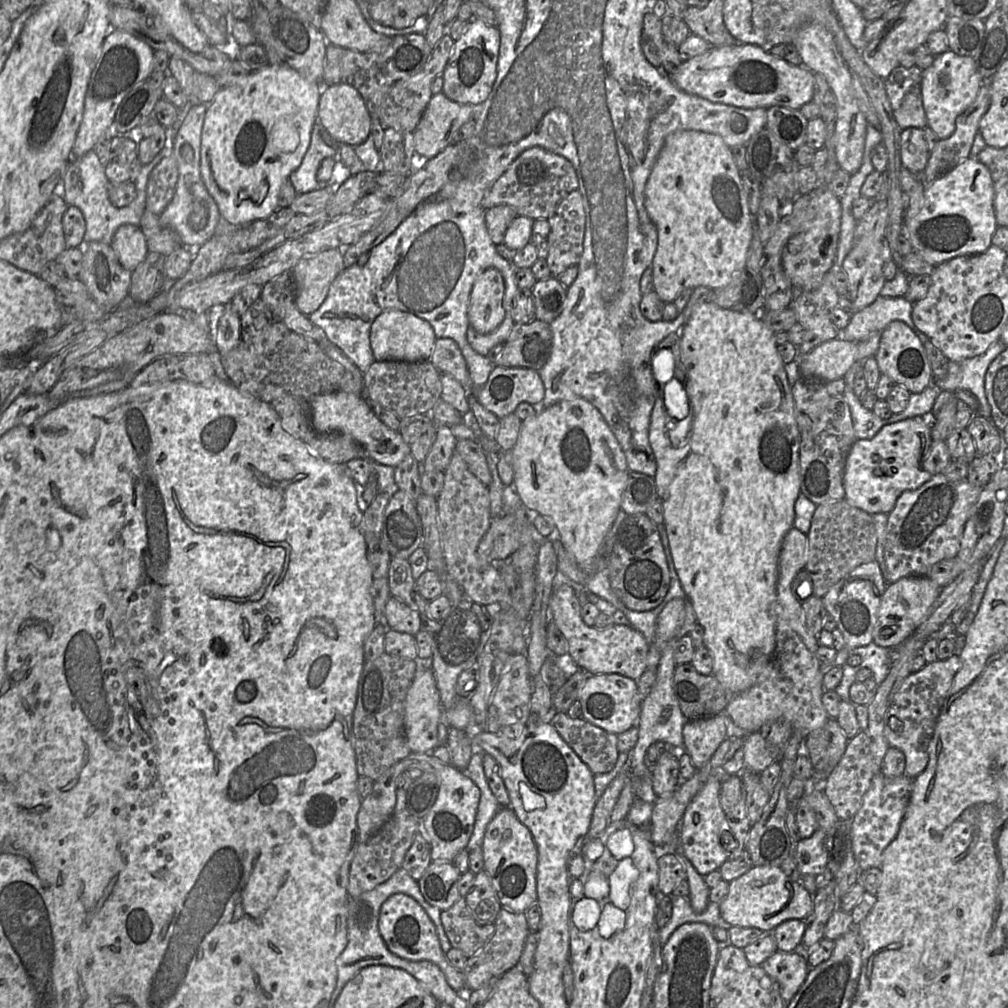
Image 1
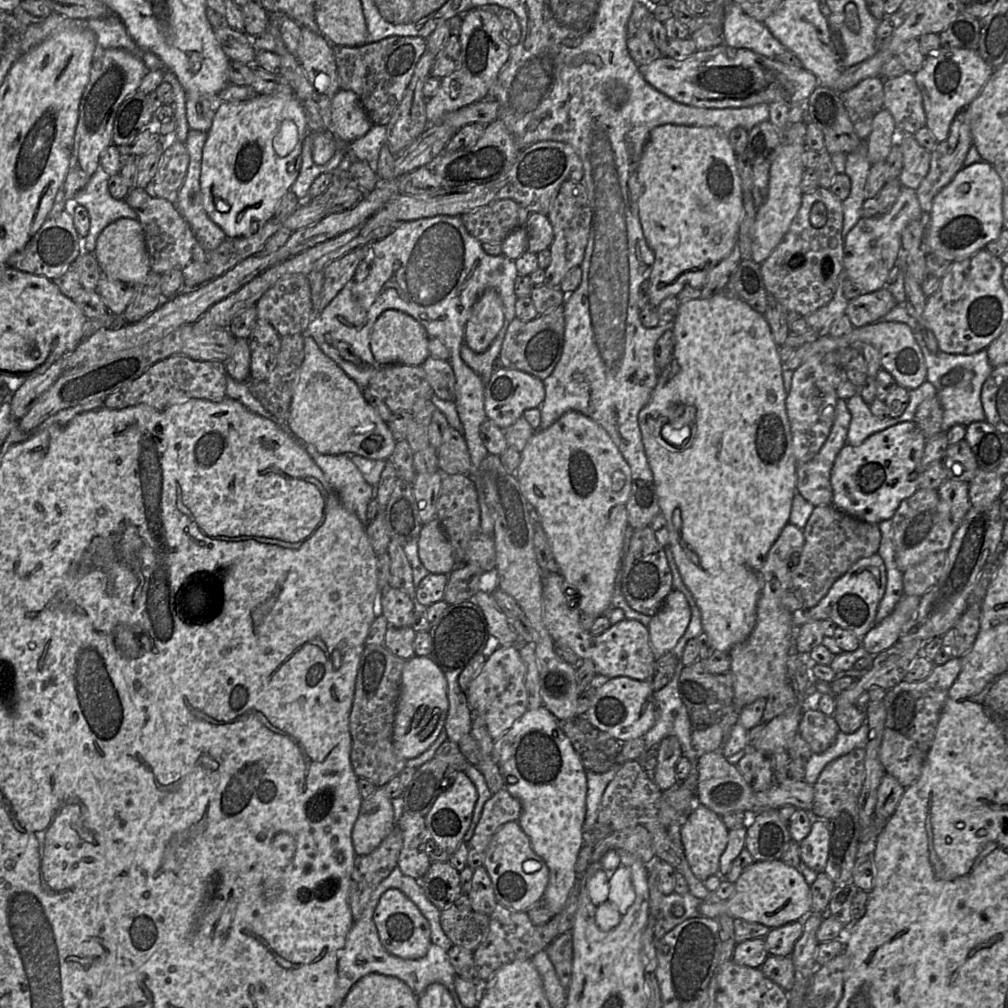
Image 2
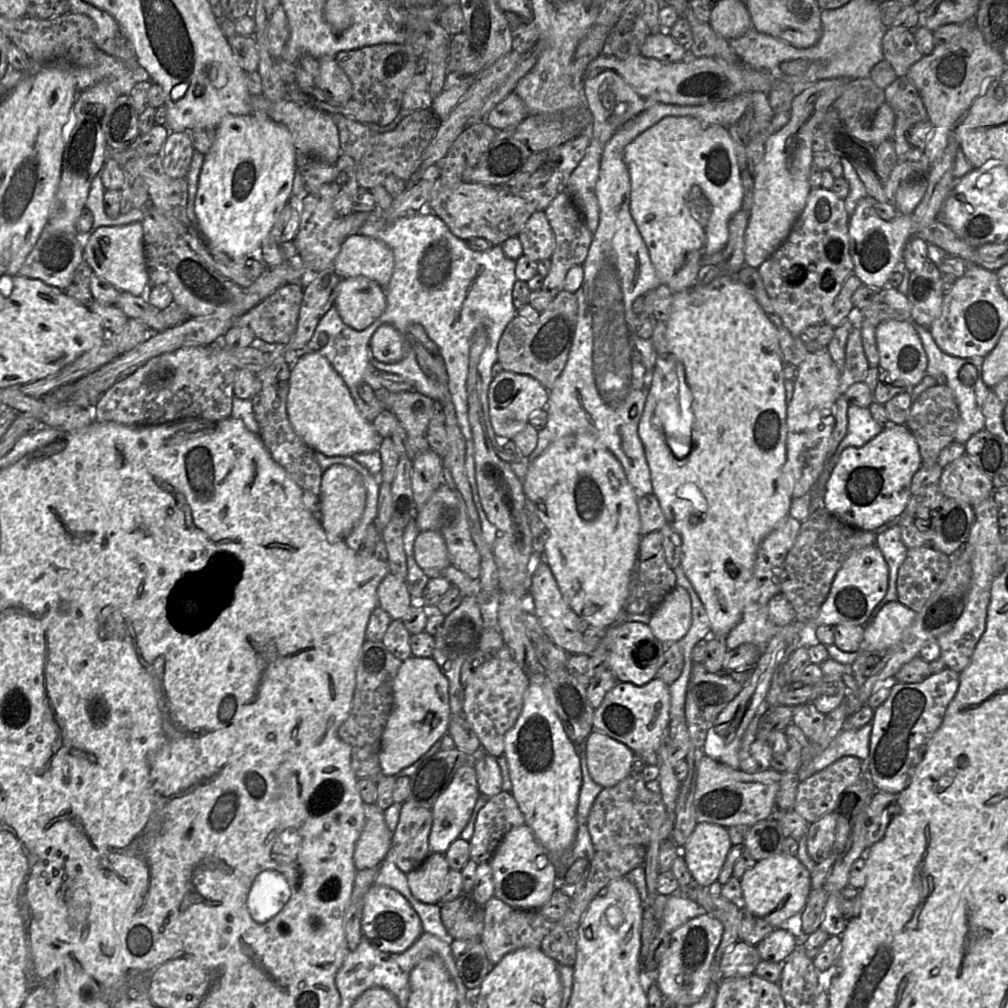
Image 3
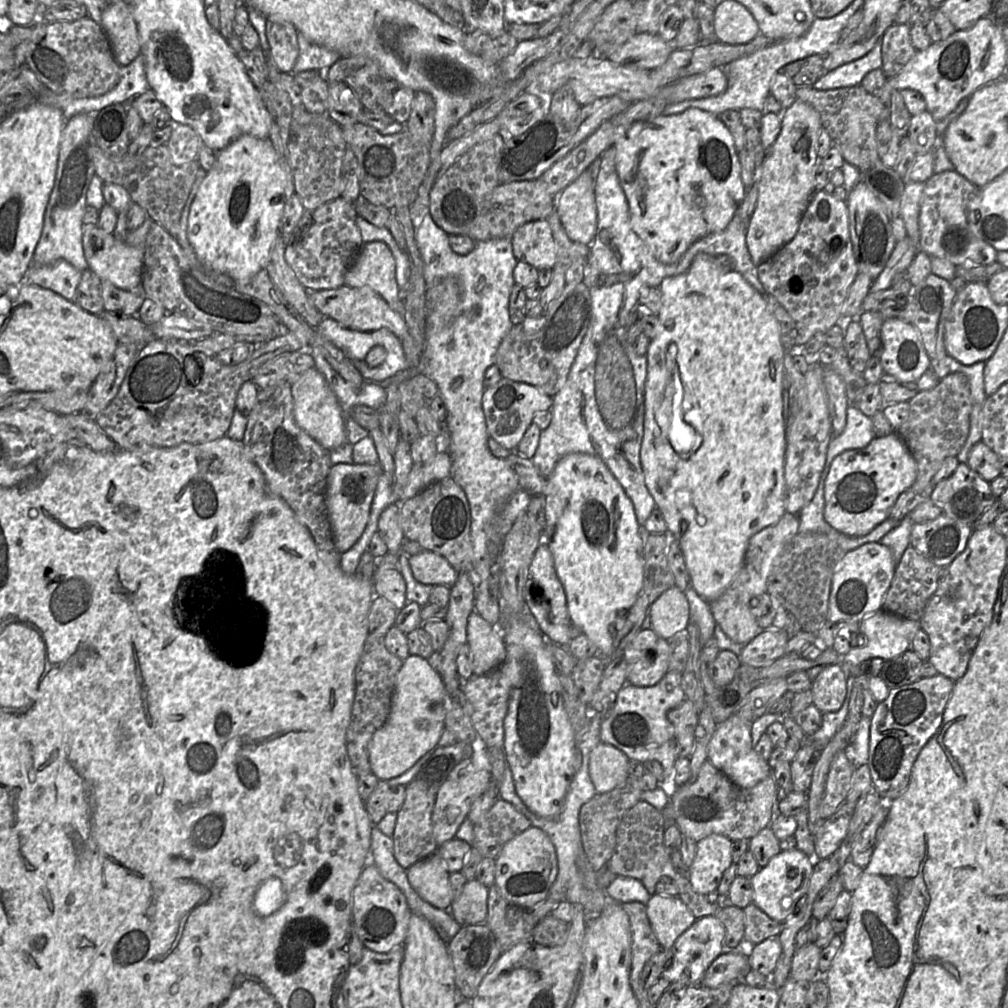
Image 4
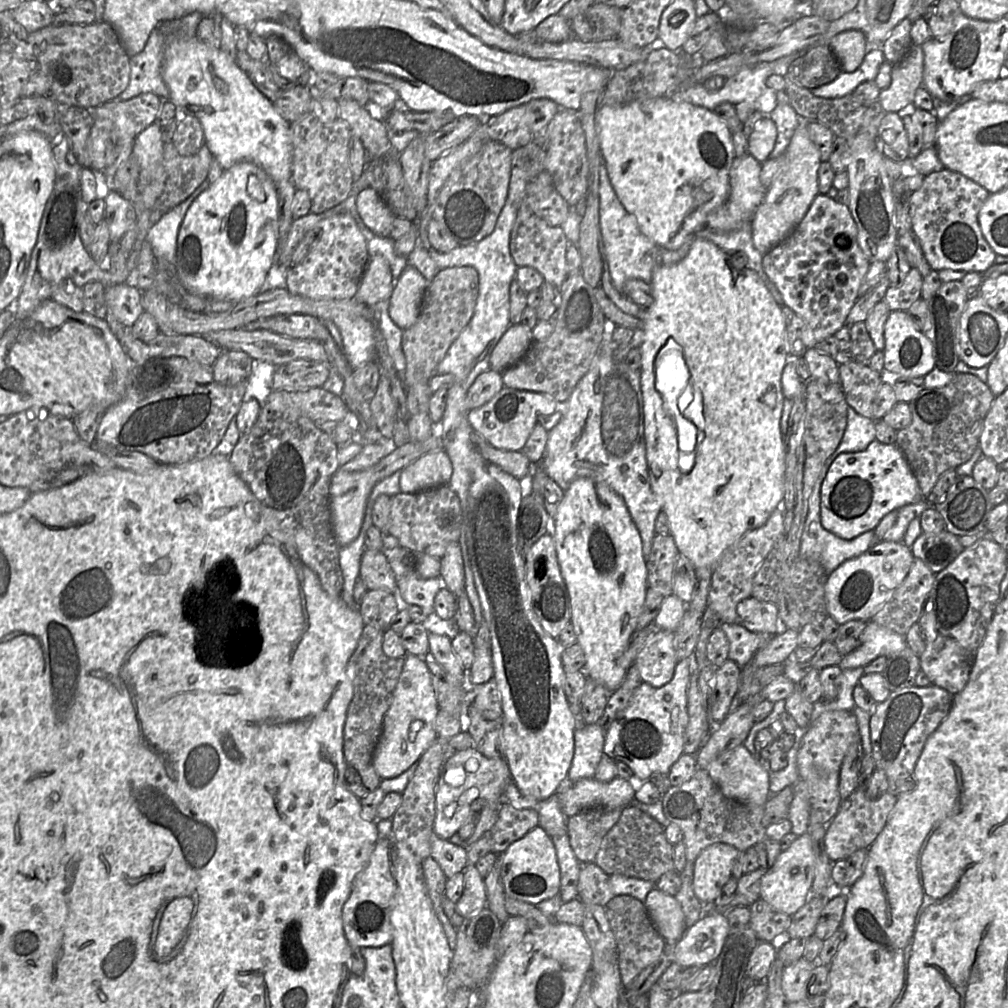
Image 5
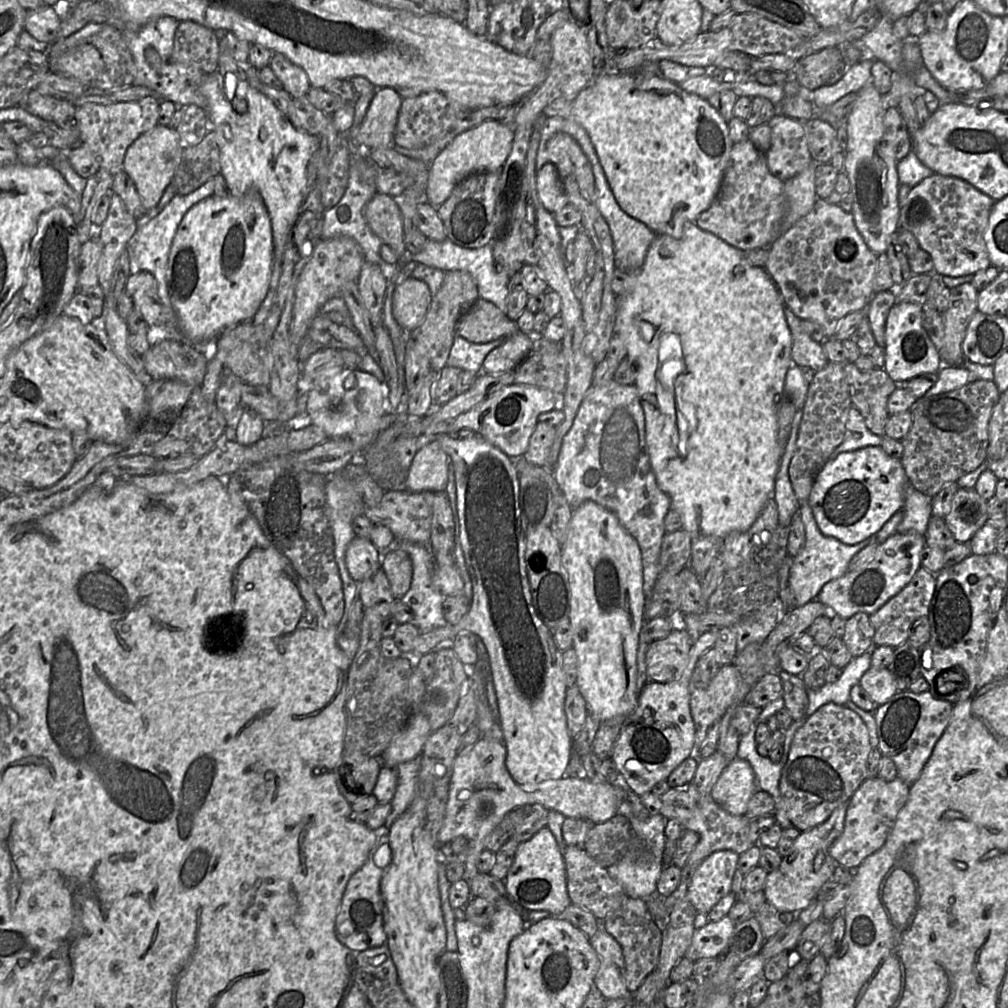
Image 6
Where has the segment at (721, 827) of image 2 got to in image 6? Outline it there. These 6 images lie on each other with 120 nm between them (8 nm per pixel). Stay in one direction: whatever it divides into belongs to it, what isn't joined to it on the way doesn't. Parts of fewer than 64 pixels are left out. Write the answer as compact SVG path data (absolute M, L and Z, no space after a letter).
M719 850L705 858L696 869L686 897L698 913L709 913L727 894L732 892L732 880L738 867L739 854L731 850Z

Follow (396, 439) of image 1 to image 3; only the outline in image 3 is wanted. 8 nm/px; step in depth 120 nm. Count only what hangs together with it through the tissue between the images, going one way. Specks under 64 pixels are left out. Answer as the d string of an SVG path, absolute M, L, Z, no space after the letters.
M317 352L301 355L292 367L287 396L289 422L302 441L326 456L379 450L382 437L358 411L351 393L329 361Z

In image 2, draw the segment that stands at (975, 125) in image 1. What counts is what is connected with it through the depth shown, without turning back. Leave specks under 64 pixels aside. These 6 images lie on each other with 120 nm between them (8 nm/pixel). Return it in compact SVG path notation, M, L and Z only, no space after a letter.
M963 109L954 118L948 138L931 152L930 169L916 190L921 210L928 215L935 196L947 186L964 166L972 146L970 121Z

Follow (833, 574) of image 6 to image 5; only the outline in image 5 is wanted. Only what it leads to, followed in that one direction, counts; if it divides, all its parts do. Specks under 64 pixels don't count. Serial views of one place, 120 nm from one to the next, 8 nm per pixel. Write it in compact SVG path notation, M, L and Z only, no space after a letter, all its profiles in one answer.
M818 477L809 498L808 512L800 539L800 556L805 559L815 560L819 562L824 567L826 572L830 574L843 562L863 554L878 541L876 541L874 530L864 532L854 539L845 540L829 532L822 526L820 515L820 501L821 486L824 479L825 477Z

